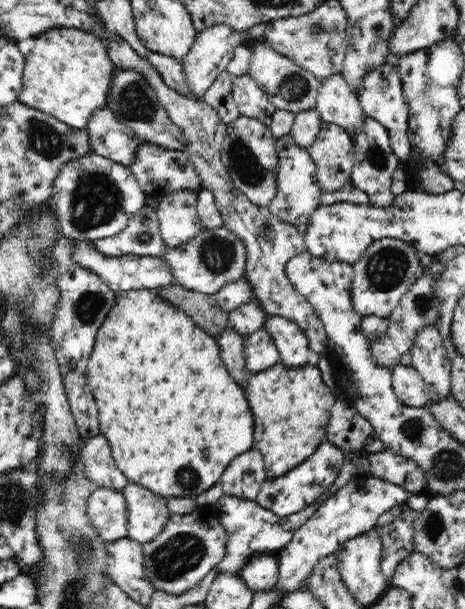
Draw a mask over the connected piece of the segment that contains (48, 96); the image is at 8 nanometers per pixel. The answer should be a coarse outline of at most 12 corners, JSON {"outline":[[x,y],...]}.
{"outline":[[51,28],[18,101],[86,130],[117,71],[106,44]]}

